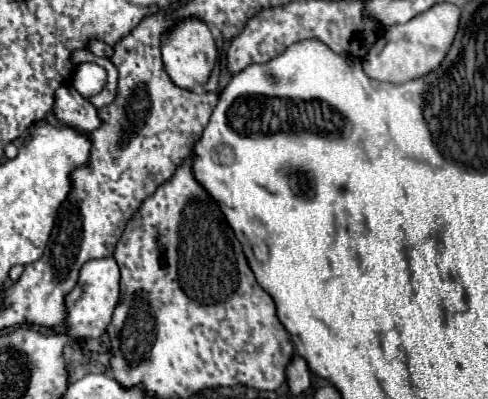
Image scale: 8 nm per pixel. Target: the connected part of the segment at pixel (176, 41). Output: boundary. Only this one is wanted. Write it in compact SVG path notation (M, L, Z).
M184 18L176 22L172 28L168 28L162 34L162 58L164 58L164 68L172 82L180 88L196 88L198 84L204 84L210 76L210 70L214 68L216 62L216 44L214 38L206 26L206 22L198 18Z

